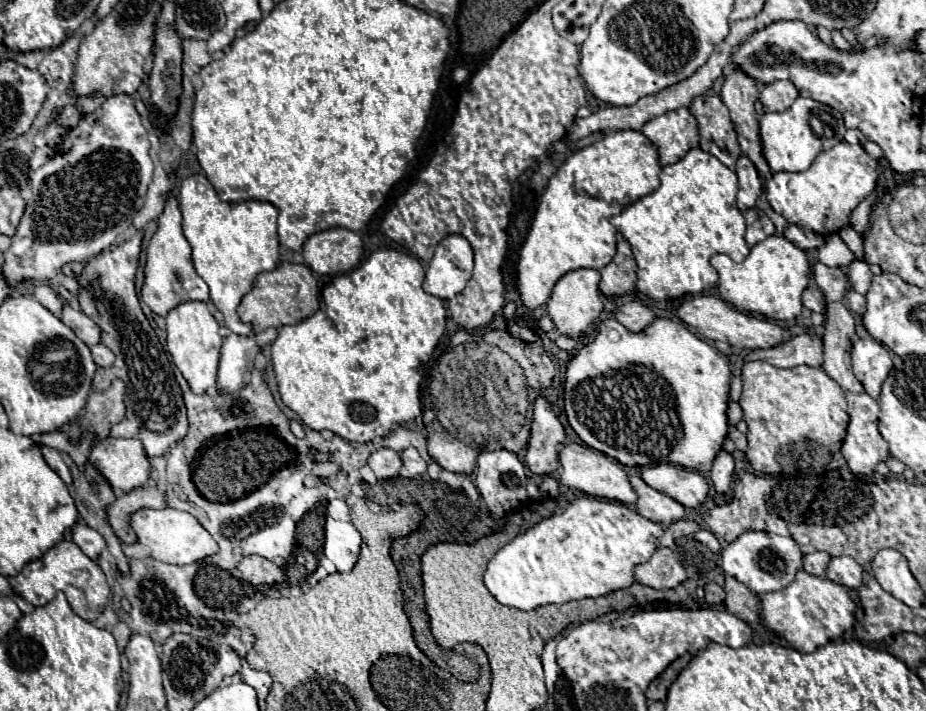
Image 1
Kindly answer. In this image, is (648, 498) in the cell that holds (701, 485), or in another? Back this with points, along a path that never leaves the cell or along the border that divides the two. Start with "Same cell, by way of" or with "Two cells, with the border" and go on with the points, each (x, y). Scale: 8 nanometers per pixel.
Two cells, with the border (637, 472), (646, 485), (660, 493), (665, 493), (668, 497), (672, 497), (679, 504), (682, 504), (683, 508), (689, 509), (691, 512)

